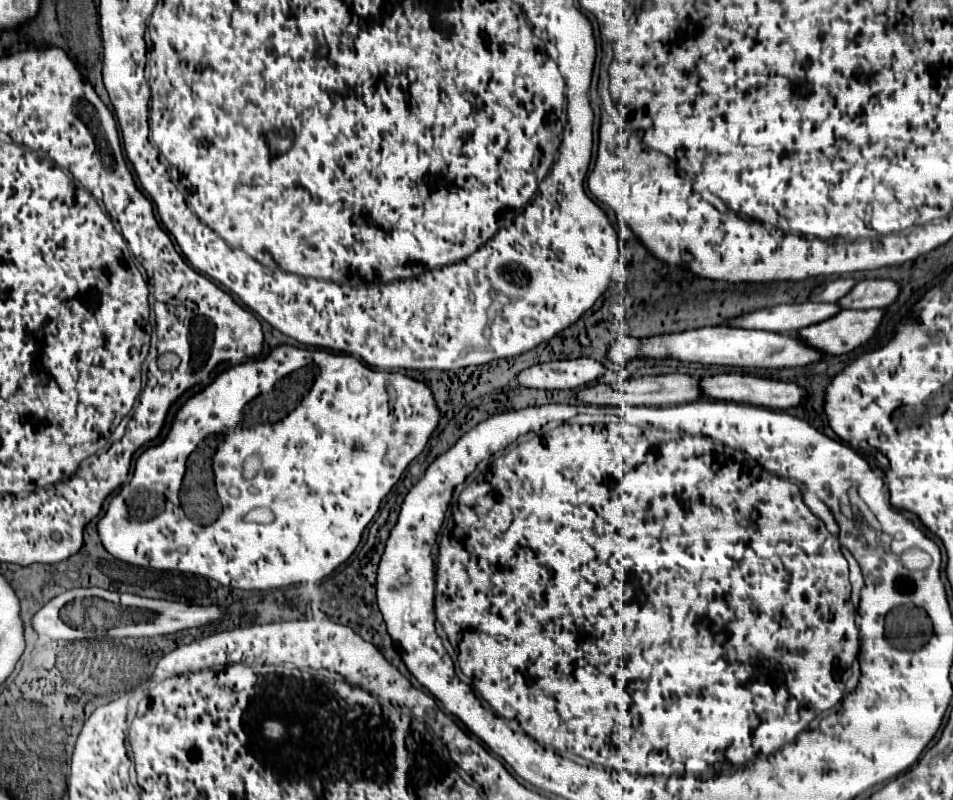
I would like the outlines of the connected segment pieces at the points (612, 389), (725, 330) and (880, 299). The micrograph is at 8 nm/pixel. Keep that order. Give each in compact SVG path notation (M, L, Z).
M674 372L664 376L640 376L640 378L628 378L618 384L596 384L578 394L578 398L584 404L610 404L610 406L674 406L674 404L686 404L702 398L702 388L698 388L700 378Z
M716 326L716 328L698 328L686 330L680 334L664 334L654 336L648 340L636 338L620 338L608 350L608 356L626 366L634 356L650 356L650 358L664 358L672 356L682 362L700 362L700 364L718 364L718 366L742 366L742 368L796 368L820 362L824 354L818 348L802 344L802 338L792 334L768 332L768 330L746 330L746 328L732 328L732 326Z
M862 280L840 300L842 308L886 308L896 302L900 286L894 280Z

